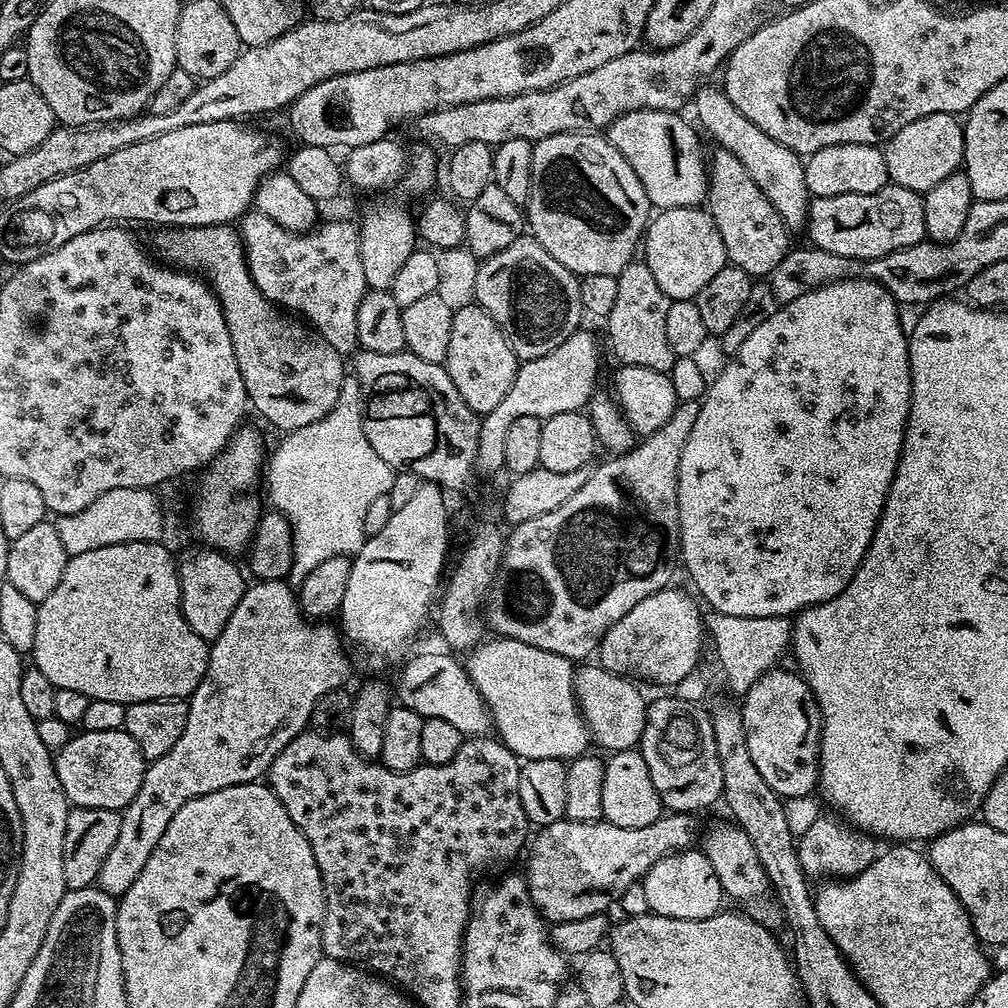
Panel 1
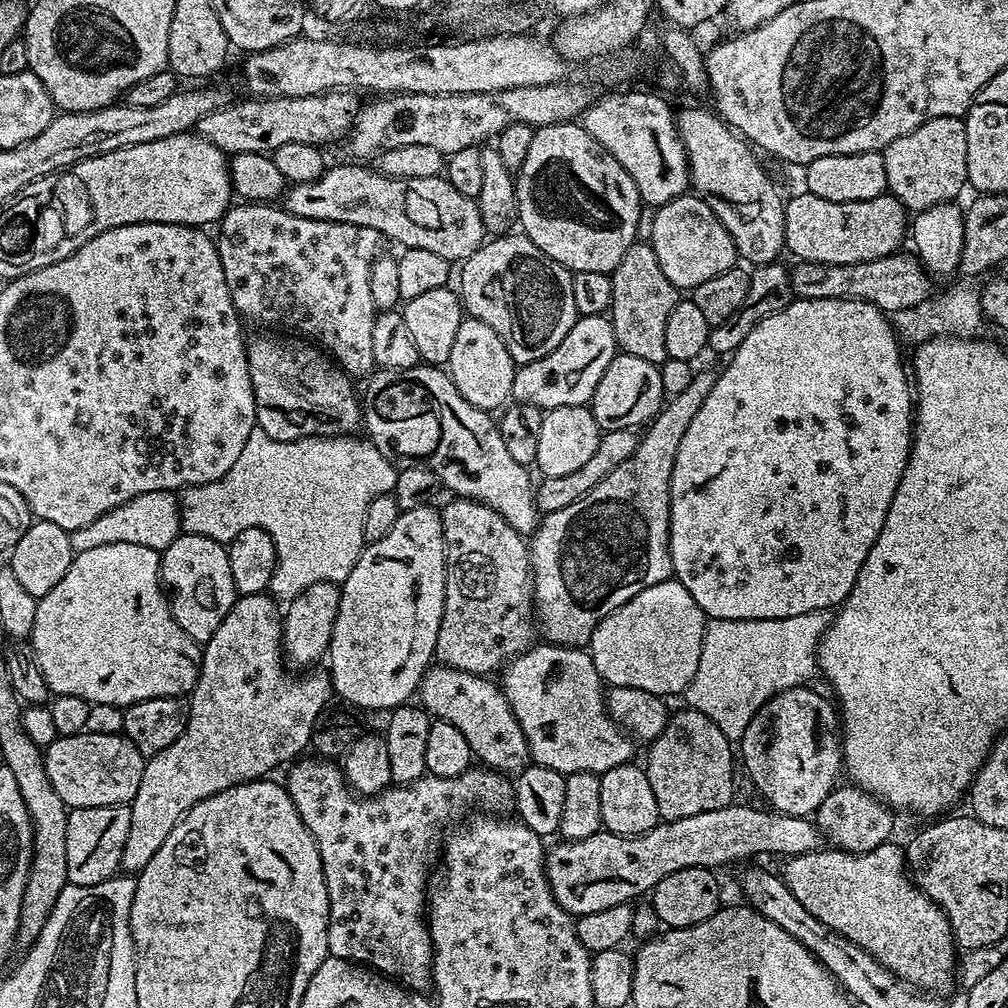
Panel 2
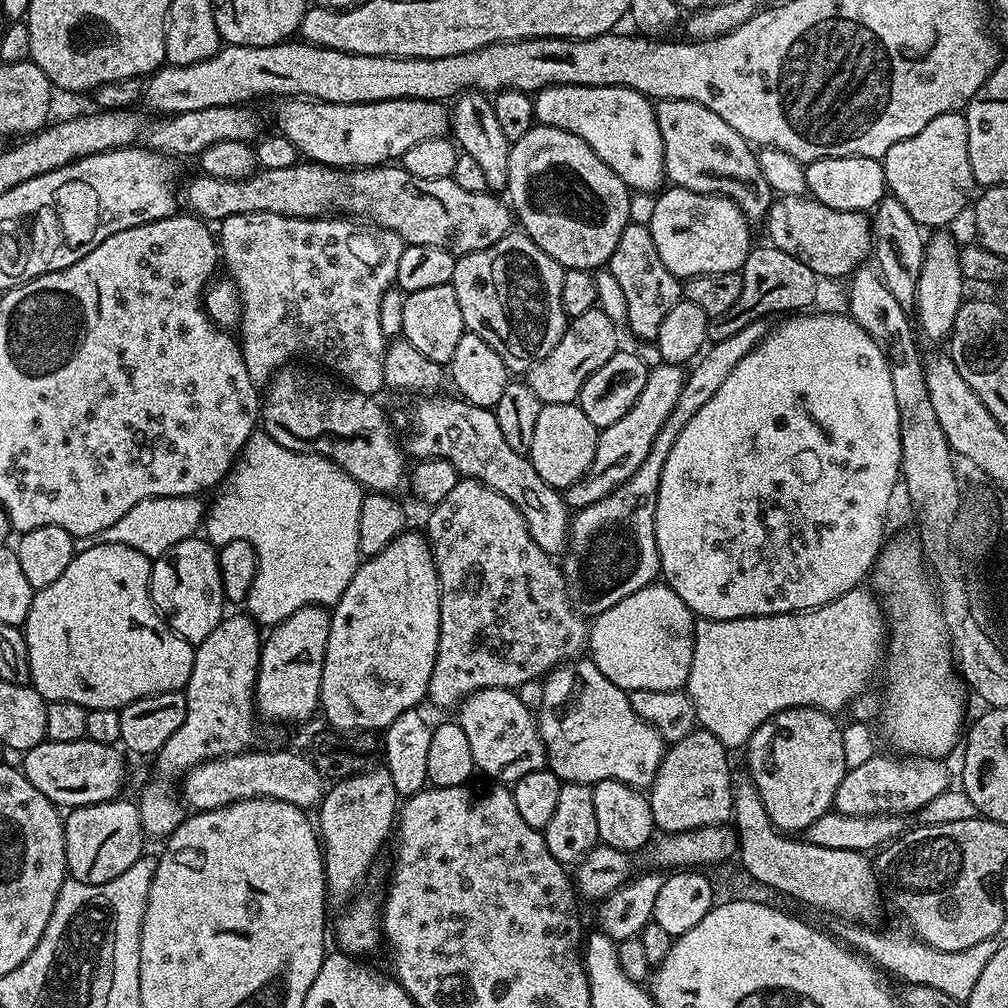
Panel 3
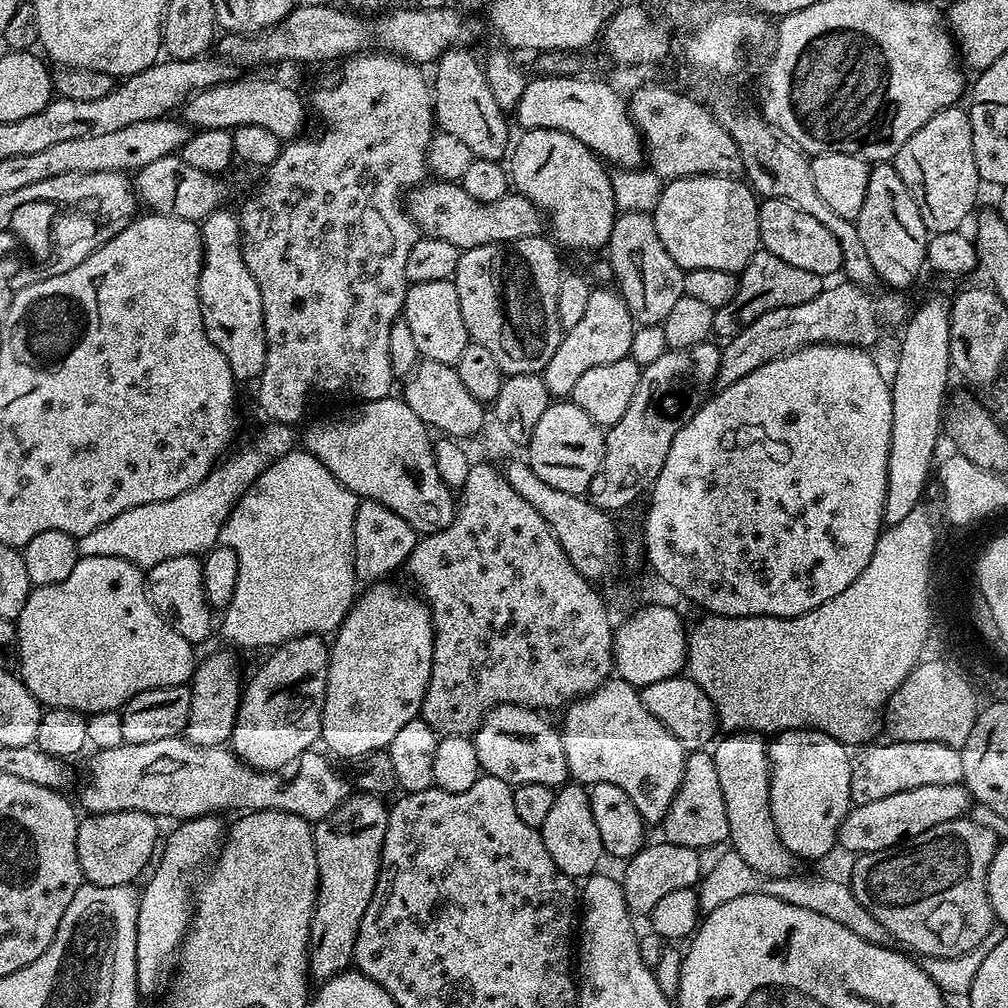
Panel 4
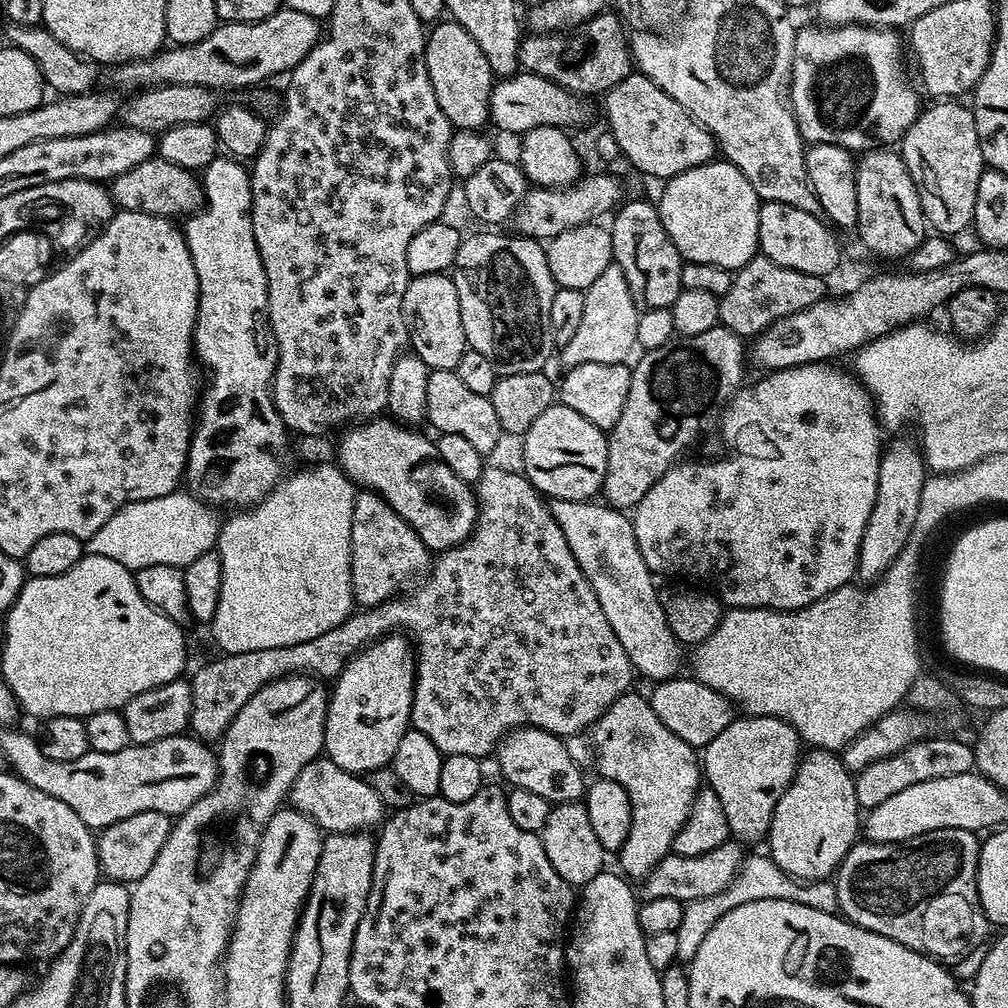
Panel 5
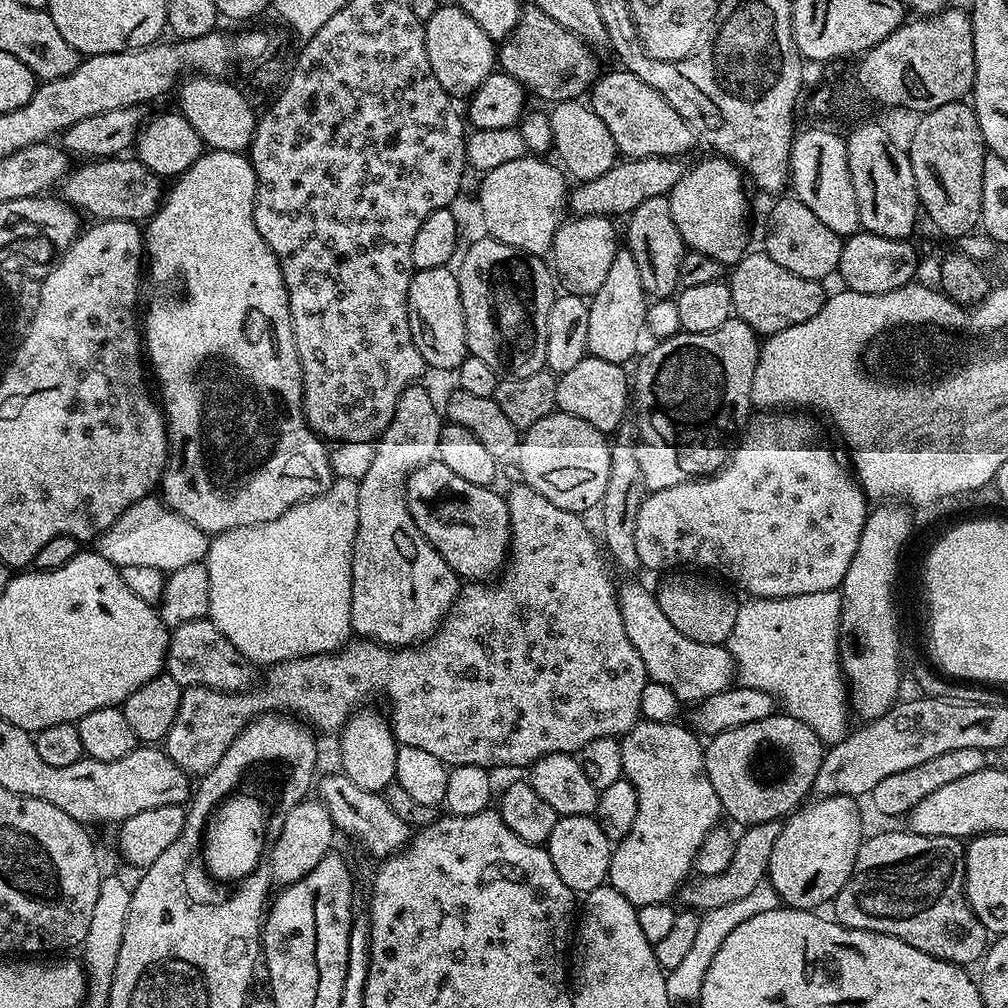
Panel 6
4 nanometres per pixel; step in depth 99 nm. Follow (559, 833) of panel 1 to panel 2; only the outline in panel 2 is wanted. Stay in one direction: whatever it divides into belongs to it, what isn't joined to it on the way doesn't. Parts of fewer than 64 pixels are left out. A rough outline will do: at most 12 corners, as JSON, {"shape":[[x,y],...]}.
{"shape":[[733,802],[646,834],[601,830],[544,858],[579,918],[678,870],[821,847],[809,817]]}

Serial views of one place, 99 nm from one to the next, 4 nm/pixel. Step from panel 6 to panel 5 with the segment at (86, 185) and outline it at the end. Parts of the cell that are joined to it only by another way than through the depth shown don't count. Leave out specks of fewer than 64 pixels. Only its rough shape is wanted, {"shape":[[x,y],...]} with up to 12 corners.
{"shape":[[159,158],[111,181],[117,209],[184,218],[204,203],[193,169]]}

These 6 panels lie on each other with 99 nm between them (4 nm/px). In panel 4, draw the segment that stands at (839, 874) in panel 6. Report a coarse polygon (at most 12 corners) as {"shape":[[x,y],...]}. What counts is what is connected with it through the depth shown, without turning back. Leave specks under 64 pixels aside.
{"shape":[[830,734],[767,741],[770,814],[793,857],[838,844],[853,757]]}

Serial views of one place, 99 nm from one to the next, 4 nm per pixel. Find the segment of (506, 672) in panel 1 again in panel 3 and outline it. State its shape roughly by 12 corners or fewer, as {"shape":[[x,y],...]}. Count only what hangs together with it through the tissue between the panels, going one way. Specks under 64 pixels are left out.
{"shape":[[590,658],[543,677],[536,727],[565,784],[651,789],[666,751]]}

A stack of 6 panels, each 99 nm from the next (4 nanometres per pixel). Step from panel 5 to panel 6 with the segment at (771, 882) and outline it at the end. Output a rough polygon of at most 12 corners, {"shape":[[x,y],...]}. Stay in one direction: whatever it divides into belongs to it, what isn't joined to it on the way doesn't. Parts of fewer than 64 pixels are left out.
{"shape":[[771,884],[709,908],[694,942],[667,973],[673,1001],[699,997],[718,946],[738,926],[777,907]]}

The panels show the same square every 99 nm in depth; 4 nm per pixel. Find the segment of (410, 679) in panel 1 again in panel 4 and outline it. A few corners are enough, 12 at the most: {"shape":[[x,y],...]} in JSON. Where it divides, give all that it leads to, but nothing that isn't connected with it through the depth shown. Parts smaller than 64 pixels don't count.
{"shape":[[490,709],[481,773],[513,786],[569,783],[560,733],[539,711]]}

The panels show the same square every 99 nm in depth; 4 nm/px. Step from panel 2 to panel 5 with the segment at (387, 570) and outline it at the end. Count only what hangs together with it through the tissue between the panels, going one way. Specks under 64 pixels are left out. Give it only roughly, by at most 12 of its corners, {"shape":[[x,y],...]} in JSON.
{"shape":[[382,636],[330,688],[324,752],[389,767],[410,731],[416,654]]}

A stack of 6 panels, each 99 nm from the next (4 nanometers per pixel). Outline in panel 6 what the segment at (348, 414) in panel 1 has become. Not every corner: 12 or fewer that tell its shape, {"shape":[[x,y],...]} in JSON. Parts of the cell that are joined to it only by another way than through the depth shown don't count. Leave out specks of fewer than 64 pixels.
{"shape":[[358,483],[209,539],[253,665],[343,648]]}

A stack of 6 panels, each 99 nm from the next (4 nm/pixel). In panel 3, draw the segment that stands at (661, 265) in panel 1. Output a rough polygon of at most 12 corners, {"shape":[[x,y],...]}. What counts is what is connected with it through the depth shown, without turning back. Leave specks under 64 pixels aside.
{"shape":[[675,186],[646,223],[670,274],[739,272],[734,201]]}

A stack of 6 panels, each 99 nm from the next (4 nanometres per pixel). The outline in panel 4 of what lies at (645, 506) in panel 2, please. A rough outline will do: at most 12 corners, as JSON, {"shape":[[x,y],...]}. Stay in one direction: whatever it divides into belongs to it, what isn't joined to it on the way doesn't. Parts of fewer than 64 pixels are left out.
{"shape":[[847,282],[766,310],[720,348],[716,384],[808,344],[872,346],[910,315]]}

